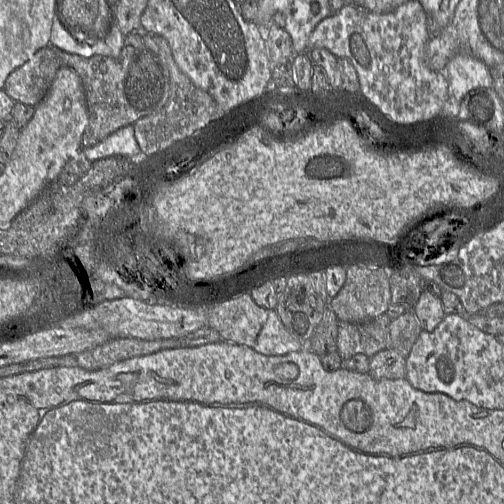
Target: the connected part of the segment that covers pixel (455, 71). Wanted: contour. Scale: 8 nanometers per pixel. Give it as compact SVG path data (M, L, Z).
M459 53L446 65L444 73L448 80L449 96L461 101L476 88L493 87L490 68L469 53Z

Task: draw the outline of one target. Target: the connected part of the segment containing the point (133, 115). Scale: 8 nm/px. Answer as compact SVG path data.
M142 33L126 35L118 56L82 57L55 49L62 66L73 69L81 79L88 109L88 125L82 136L82 147L92 147L123 126L161 108L166 102L166 68L160 57L142 41Z

